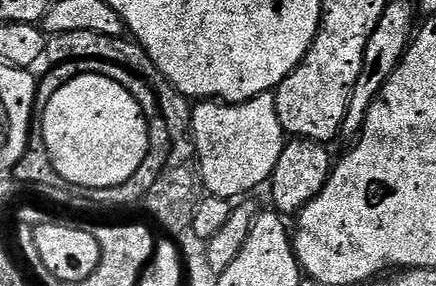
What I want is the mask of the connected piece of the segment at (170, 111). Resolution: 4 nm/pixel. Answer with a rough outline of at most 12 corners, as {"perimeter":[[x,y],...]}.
{"perimeter":[[93,31],[58,33],[30,68],[117,63],[150,85],[173,137],[192,130],[190,101],[139,43]]}

